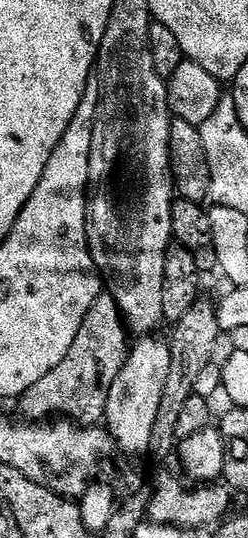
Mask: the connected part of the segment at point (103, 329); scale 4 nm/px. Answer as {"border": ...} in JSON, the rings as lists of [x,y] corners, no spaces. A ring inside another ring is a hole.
{"border":[[[101,296],[93,304],[93,308],[89,308],[75,337],[75,347],[65,356],[65,360],[57,364],[53,372],[41,376],[41,380],[37,380],[33,388],[21,395],[23,410],[28,414],[26,417],[31,420],[47,420],[52,416],[66,416],[87,424],[98,423],[107,408],[108,379],[117,377],[127,363],[127,338],[129,339],[129,331],[118,304],[110,296]],[[106,374],[108,379],[105,380],[103,377]]]}

